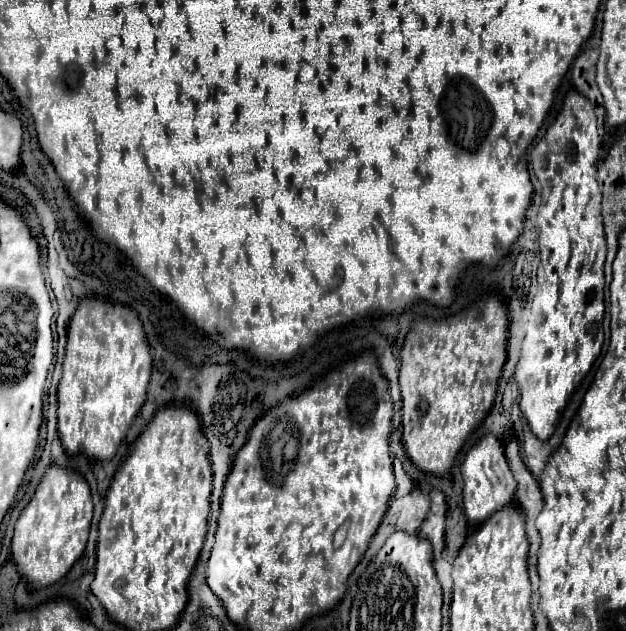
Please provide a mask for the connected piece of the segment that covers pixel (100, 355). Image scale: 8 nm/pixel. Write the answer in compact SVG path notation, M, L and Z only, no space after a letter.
M83 298L69 322L67 352L63 360L63 376L57 388L57 426L59 440L69 456L85 454L93 460L111 460L125 440L133 418L147 400L147 386L151 378L151 350L145 340L141 320L135 310L109 304L99 298Z

